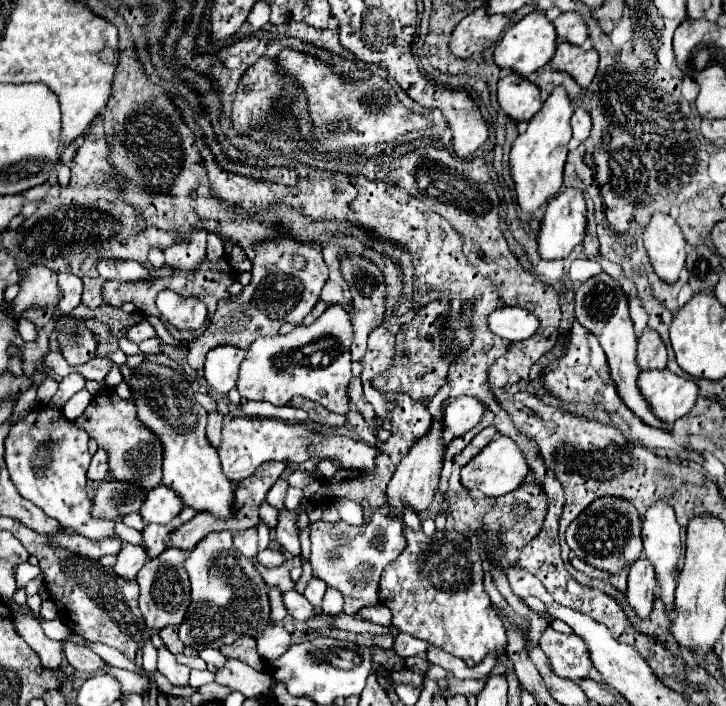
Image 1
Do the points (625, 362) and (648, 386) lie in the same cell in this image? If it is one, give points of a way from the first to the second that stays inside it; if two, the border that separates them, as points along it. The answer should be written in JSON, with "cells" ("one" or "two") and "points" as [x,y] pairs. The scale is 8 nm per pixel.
{"cells":"two","points":[[640,371],[636,381],[636,389],[639,389],[640,395],[646,400],[652,415],[655,415],[656,419],[669,426]]}

